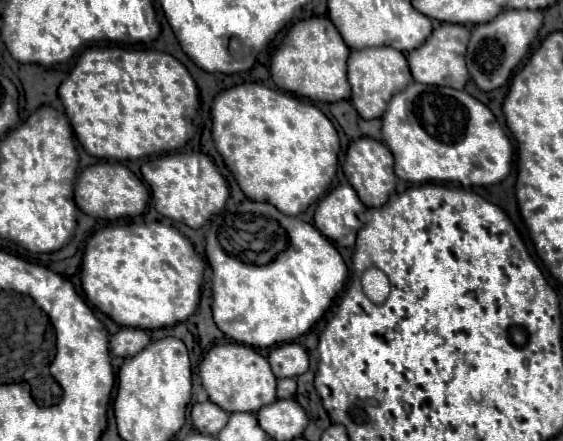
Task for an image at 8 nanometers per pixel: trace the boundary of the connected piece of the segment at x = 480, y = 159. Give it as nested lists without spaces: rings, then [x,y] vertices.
[[[412,82],[404,92],[392,96],[382,116],[382,140],[394,156],[394,172],[406,182],[454,182],[464,188],[490,186],[504,180],[512,164],[512,142],[494,114],[464,90],[426,86]]]

